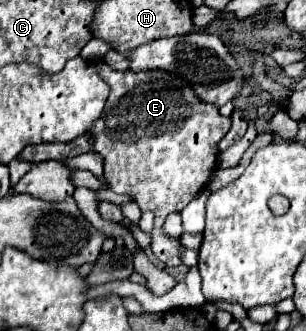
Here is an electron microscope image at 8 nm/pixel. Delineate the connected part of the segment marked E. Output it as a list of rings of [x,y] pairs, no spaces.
[[[105,61],[95,63],[97,73],[111,87],[111,95],[105,103],[103,117],[91,127],[91,133],[77,137],[75,141],[63,145],[61,143],[37,143],[27,145],[19,159],[25,161],[49,161],[49,159],[65,159],[81,153],[99,153],[103,157],[105,177],[111,183],[115,193],[127,193],[139,205],[141,211],[155,213],[155,229],[159,229],[165,217],[173,211],[183,211],[193,197],[197,197],[209,183],[217,167],[217,143],[231,129],[231,117],[221,117],[219,109],[211,105],[203,105],[191,87],[179,77],[171,77],[171,73],[131,73],[131,71],[115,71]]]

